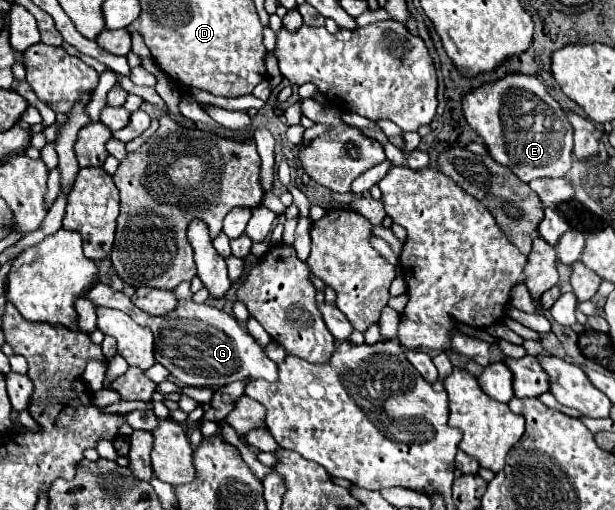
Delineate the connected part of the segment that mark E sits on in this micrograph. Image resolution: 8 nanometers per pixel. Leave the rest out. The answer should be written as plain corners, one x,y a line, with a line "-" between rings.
508,73
500,81
484,83
462,97
462,113
466,123
484,139
488,155
496,159
500,165
506,165
524,183
540,177
564,177
570,171
572,127
558,101
552,99
552,95
540,79
526,73

